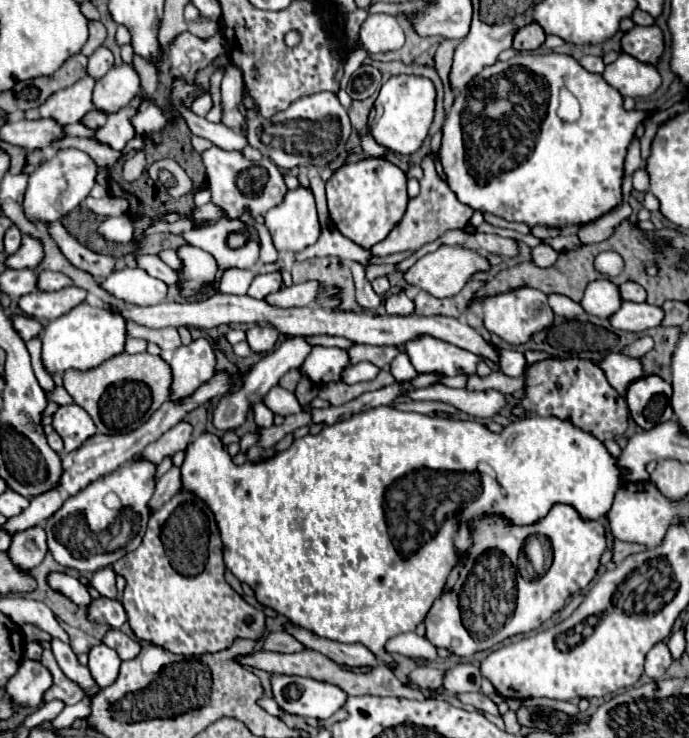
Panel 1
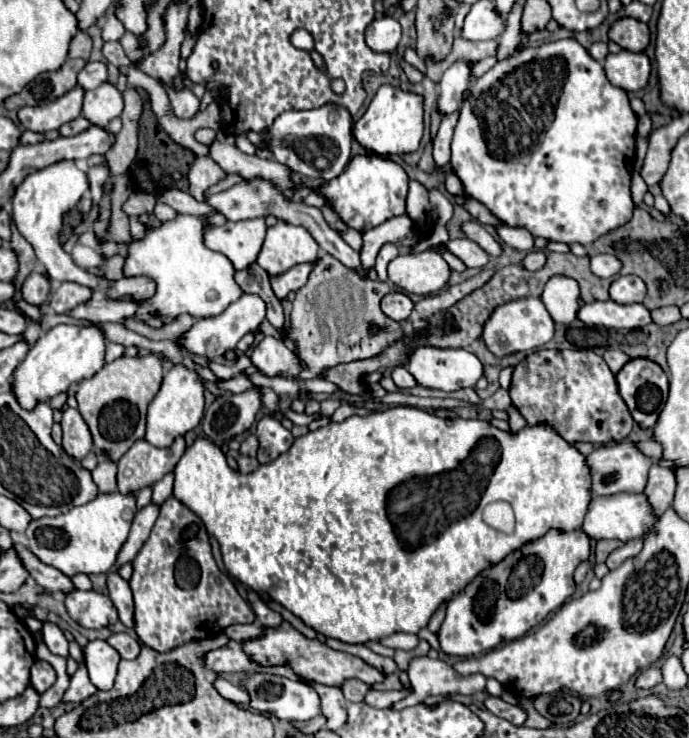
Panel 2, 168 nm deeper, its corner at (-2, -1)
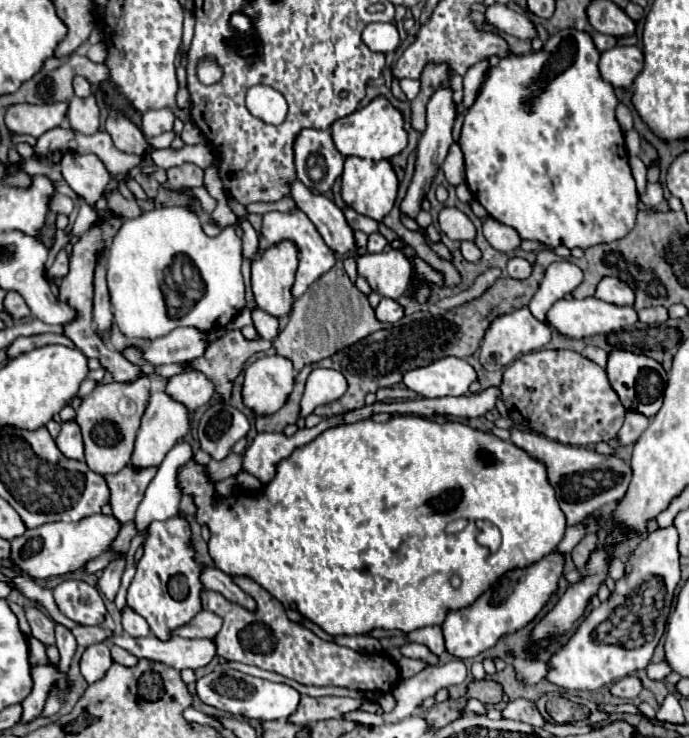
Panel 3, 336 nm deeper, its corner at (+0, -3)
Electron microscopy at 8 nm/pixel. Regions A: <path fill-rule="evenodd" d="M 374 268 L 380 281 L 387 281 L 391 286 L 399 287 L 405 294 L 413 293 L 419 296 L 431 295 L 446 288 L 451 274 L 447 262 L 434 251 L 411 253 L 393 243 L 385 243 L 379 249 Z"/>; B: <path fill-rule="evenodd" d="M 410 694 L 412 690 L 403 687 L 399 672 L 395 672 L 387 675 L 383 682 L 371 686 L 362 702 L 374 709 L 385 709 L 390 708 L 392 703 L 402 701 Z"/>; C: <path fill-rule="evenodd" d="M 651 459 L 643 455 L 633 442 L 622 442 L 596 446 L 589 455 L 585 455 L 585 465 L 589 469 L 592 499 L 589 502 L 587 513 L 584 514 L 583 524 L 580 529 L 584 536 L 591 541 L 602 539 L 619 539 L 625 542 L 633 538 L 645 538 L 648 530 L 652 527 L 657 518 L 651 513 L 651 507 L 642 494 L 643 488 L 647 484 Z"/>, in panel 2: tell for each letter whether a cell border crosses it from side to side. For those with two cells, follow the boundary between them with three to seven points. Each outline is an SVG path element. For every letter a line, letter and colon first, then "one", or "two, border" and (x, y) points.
A: two, border (401, 249), (386, 265), (387, 280)
B: two, border (403, 688), (400, 690), (371, 689)
C: two, border (641, 494), (619, 492), (608, 496), (592, 496)

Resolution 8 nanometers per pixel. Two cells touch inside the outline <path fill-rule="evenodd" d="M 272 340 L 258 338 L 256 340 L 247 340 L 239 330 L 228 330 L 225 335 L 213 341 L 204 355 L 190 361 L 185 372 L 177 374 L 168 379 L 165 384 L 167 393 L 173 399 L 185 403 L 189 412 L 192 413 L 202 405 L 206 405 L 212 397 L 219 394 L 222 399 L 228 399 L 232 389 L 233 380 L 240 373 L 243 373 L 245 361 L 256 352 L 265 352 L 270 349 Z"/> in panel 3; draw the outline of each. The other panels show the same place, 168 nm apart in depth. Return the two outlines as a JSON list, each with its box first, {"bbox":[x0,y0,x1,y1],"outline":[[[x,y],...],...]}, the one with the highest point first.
[{"bbox":[185,330,272,399],"outline":[[[228,330],[225,335],[213,341],[204,355],[190,361],[185,371],[199,371],[216,386],[216,394],[228,399],[233,380],[243,373],[245,361],[256,352],[270,349],[272,340],[258,338],[247,340],[239,330]]]},{"bbox":[167,371,216,413],"outline":[[[185,371],[168,379],[167,393],[173,399],[185,403],[192,413],[206,405],[216,393],[213,381],[199,371]]]}]

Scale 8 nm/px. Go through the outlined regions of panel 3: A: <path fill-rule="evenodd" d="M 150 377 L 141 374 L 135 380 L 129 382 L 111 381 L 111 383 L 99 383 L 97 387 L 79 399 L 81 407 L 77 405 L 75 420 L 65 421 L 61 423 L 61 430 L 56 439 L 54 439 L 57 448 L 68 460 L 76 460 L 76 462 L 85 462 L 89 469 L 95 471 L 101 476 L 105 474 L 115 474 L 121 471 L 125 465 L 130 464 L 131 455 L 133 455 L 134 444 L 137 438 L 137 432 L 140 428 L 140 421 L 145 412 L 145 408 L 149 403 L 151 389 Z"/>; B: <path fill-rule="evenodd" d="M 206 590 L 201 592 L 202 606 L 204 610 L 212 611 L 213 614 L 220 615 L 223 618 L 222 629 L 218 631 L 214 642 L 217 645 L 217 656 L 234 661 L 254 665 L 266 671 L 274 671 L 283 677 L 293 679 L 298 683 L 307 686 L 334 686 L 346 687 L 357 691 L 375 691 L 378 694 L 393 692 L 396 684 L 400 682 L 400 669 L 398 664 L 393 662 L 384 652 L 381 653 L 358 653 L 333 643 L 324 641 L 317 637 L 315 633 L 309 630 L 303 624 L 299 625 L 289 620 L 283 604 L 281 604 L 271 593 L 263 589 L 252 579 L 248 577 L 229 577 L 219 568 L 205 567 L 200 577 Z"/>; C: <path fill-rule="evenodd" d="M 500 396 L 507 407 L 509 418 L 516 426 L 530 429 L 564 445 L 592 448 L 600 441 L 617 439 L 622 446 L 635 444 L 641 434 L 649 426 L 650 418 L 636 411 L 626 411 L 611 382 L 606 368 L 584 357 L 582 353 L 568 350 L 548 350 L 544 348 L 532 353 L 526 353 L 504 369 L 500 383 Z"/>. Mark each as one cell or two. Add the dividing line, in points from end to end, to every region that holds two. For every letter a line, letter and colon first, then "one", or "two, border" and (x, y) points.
A: two, border (74, 421), (80, 429), (84, 461)
B: two, border (233, 578), (256, 602), (253, 611), (229, 601), (220, 592), (206, 590)
C: two, border (626, 411), (624, 420), (617, 432), (618, 439)

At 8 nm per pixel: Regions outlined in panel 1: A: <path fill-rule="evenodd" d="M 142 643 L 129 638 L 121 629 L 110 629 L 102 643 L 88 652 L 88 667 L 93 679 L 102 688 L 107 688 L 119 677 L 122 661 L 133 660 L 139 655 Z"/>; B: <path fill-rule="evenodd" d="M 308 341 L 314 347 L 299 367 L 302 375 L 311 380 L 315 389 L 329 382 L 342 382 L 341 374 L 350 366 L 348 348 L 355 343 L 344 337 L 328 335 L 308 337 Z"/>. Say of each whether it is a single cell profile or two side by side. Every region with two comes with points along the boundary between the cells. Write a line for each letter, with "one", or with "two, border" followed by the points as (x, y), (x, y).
A: two, border (102, 643), (108, 645), (121, 661)
B: two, border (314, 345), (335, 346), (347, 351)

